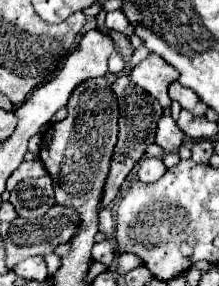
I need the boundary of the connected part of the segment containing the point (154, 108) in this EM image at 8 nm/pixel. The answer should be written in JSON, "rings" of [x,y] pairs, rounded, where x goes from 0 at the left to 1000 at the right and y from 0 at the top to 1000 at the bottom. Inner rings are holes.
{"rings":[[[584,266],[557,280],[530,280],[511,294],[511,315],[521,315],[521,329],[539,343],[539,371],[548,371],[548,413],[539,413],[548,462],[539,462],[539,497],[521,510],[521,538],[511,538],[511,566],[502,566],[502,608],[493,608],[493,629],[475,636],[475,678],[457,699],[457,727],[484,727],[521,699],[548,643],[575,629],[575,615],[594,608],[612,573],[667,538],[667,517],[685,503],[703,503],[712,441],[721,441],[721,420],[740,413],[740,371],[721,364],[721,350],[694,343],[648,308],[612,301]]]}

